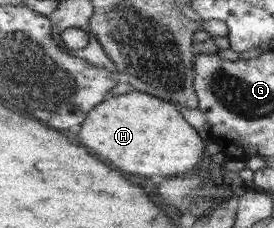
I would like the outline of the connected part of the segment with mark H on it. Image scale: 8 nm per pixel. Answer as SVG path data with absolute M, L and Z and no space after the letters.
M137 89L107 97L90 111L79 137L101 159L107 159L123 171L147 177L187 173L197 163L202 166L205 151L199 131L187 123L175 105Z

